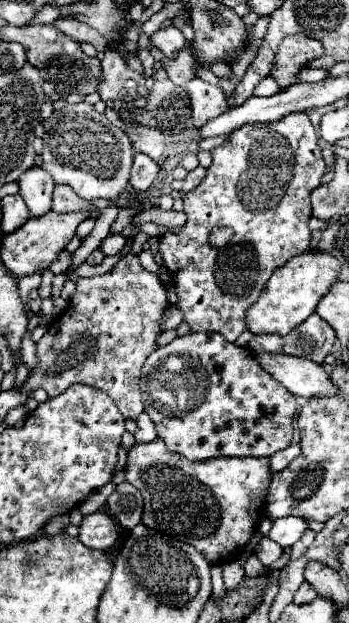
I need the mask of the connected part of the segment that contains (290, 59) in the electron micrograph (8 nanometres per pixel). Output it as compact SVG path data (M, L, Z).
M302 33L295 34L289 39L285 37L278 47L275 65L272 66L270 76L284 90L296 84L296 76L310 60L316 60L322 54L324 54L324 48L314 38L308 38Z

